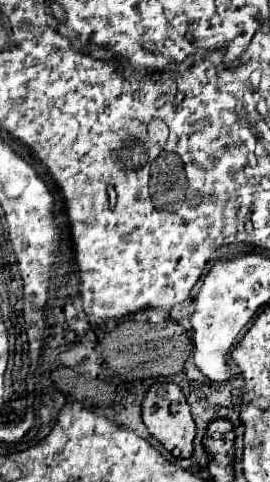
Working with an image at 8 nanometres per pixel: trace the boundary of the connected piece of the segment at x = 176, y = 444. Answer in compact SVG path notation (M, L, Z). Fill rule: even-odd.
M156 382L142 402L142 418L148 432L176 458L190 458L194 452L196 424L182 390L174 382Z

